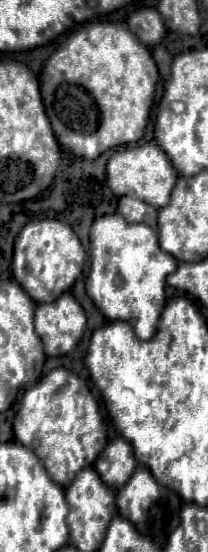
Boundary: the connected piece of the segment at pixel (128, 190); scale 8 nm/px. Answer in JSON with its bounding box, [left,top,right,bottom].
[107,142,177,208]

